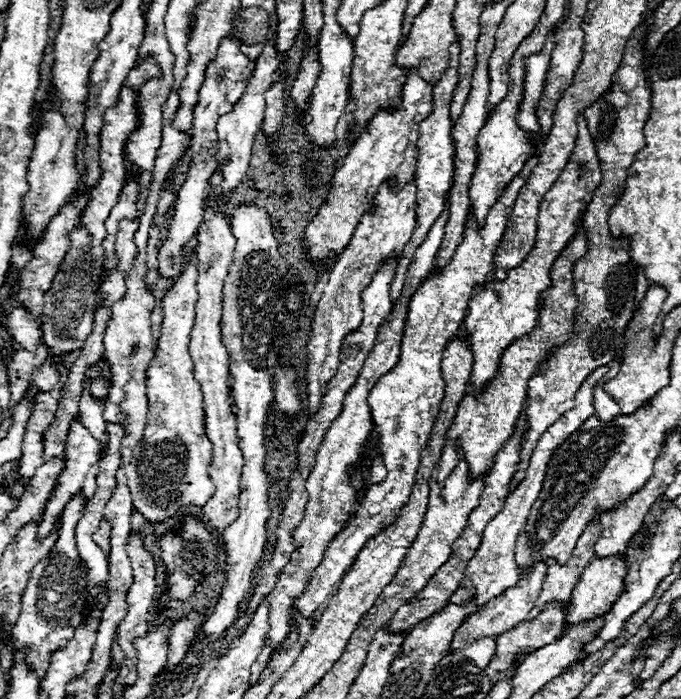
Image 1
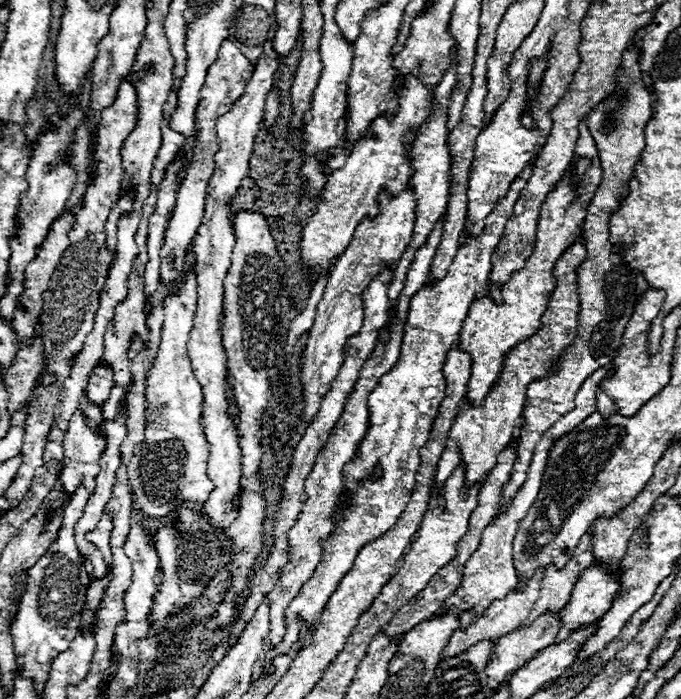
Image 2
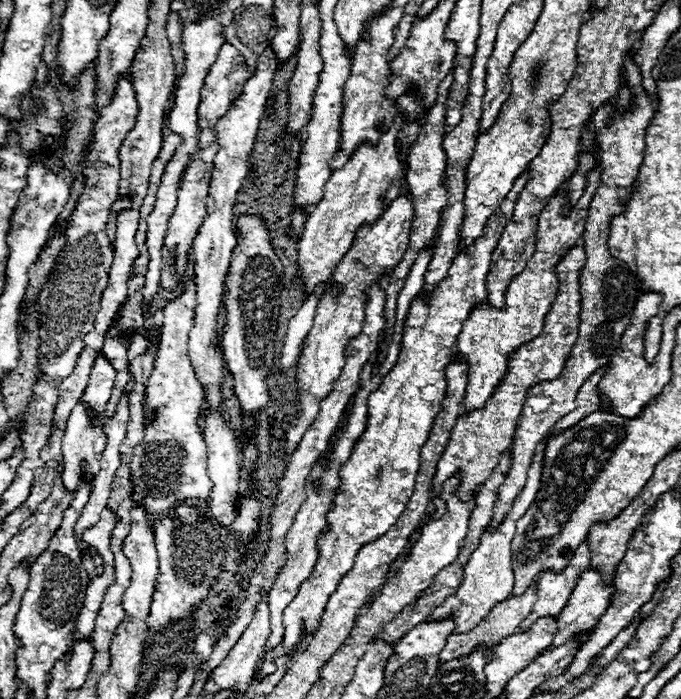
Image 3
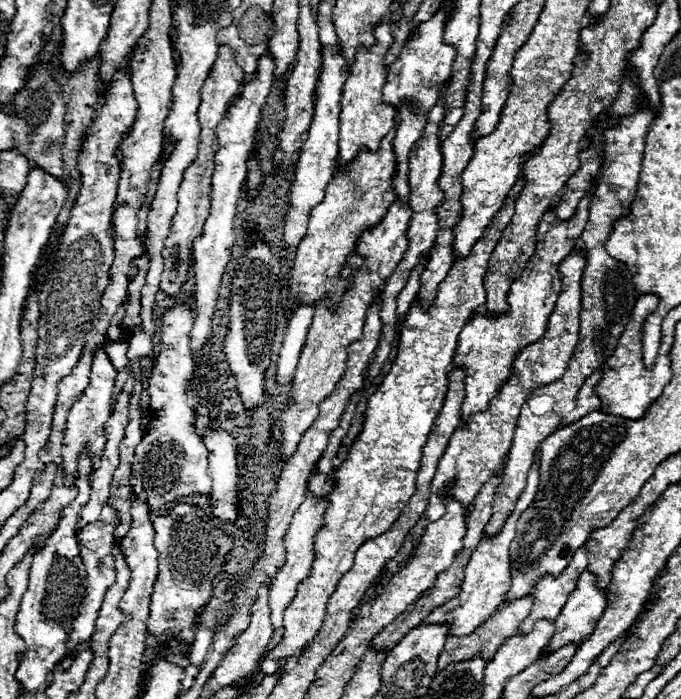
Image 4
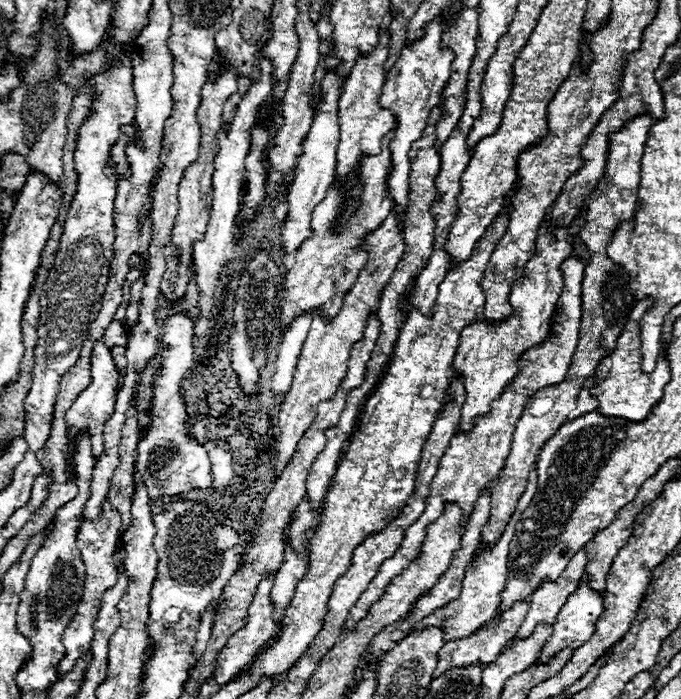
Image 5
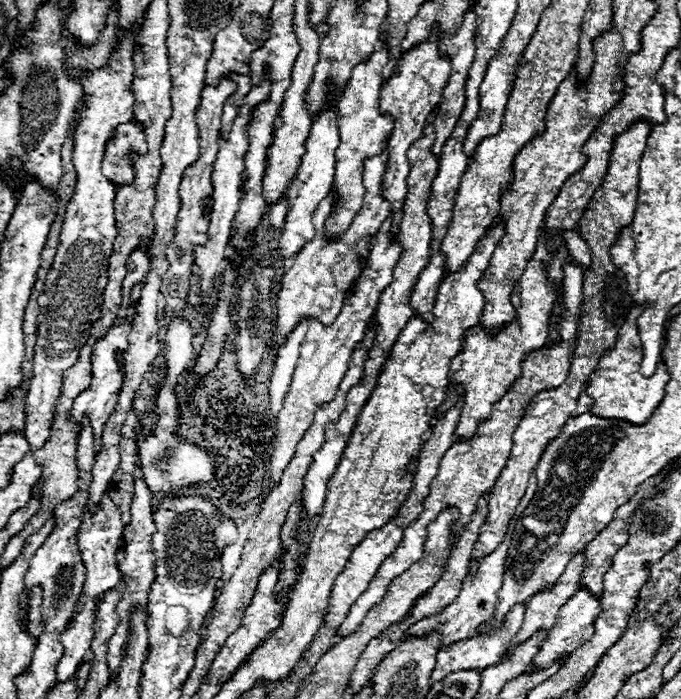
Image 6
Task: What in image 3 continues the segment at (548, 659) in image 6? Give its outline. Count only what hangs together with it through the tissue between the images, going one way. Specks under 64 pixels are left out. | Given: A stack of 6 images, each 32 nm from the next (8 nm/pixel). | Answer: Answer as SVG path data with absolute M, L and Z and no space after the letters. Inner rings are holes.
M588 568L586 572L582 572L568 604L558 616L560 632L556 632L552 646L564 644L572 636L576 636L576 632L588 632L590 628L594 628L600 616L608 610L612 594L614 584L606 584L598 570Z

